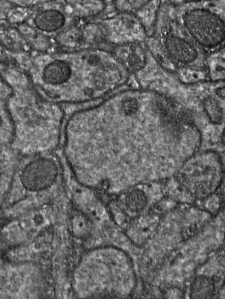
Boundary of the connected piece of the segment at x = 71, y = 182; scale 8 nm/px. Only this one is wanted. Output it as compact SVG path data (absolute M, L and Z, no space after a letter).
M134 74L129 75L126 83L108 91L107 93L105 93L104 95L102 95L98 98L83 101L83 102L61 102L61 103L59 103L61 109L64 112L64 116L62 118L61 125L60 125L59 143L53 152L60 160L60 163L61 163L61 166L63 169L64 187L71 199L73 207L76 210L79 210L80 212L85 214L90 222L89 235L87 237L85 237L84 239L82 239L83 240L83 249L92 250L92 249L107 247L107 246L116 247L116 248L127 253L127 255L131 259L133 269L136 272L136 274L138 275L138 273L140 273L140 263L141 263L142 256L143 256L142 246L138 246L138 245L134 244L130 240L130 238L126 235L125 231L118 227L118 225L115 223L115 221L112 218L112 215L108 209L108 205L101 200L99 194L97 193L97 190L90 188L88 186L85 186L77 180L75 173L74 173L74 171L73 171L73 169L72 169L72 167L65 155L65 145L66 145L66 141L67 141L66 127L67 127L67 124L68 124L69 120L71 119L71 117L77 112L80 112L83 110L88 110L91 108L95 108L95 107L101 105L102 103L104 103L106 100L110 99L111 97L115 96L121 92L129 91L129 90L134 90L134 91L141 91L142 90L141 85L138 82L138 80L135 78Z

